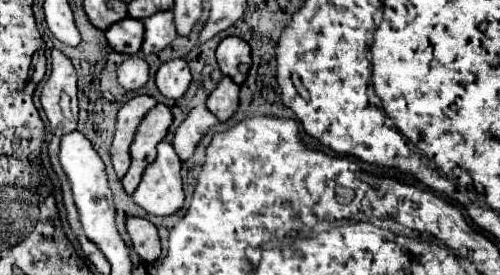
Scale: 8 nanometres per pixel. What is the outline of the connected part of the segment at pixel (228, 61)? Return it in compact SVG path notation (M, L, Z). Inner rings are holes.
M225 37L217 47L217 63L223 75L241 85L249 73L251 49L241 37Z

